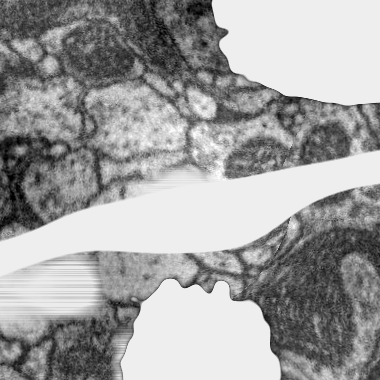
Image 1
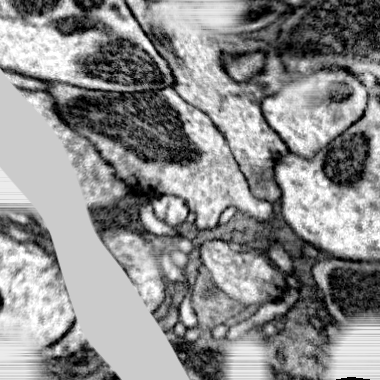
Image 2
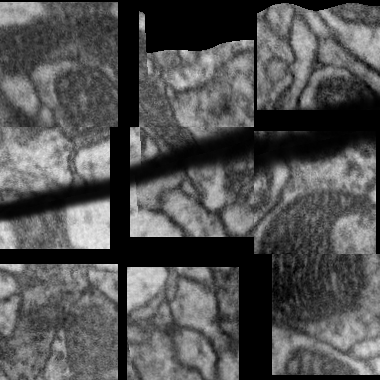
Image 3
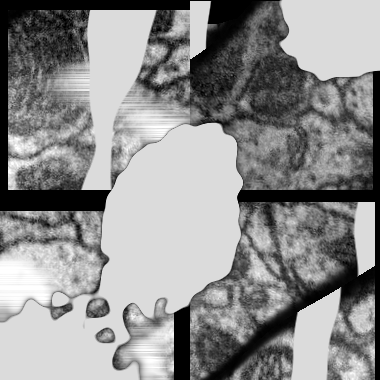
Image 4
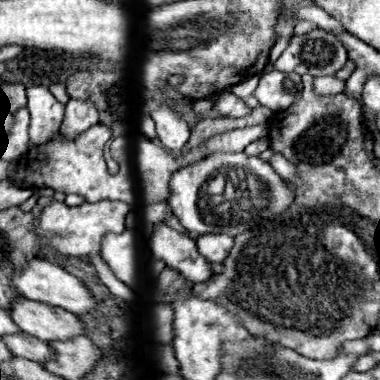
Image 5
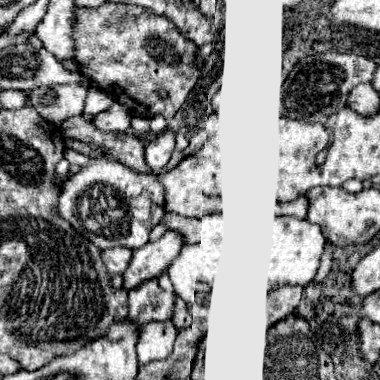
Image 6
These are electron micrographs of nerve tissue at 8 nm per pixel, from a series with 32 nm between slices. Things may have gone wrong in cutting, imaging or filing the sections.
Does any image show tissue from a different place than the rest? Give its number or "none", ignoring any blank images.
2

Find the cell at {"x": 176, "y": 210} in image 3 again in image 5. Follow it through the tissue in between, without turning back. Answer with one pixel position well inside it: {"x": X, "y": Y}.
{"x": 179, "y": 254}

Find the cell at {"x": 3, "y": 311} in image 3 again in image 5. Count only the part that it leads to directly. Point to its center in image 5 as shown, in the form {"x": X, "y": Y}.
{"x": 76, "y": 359}

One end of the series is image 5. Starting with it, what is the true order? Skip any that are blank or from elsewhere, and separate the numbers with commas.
5, 4, 6, 1, 3

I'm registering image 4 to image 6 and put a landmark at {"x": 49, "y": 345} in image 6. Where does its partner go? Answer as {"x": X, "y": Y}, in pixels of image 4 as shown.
{"x": 44, "y": 130}

